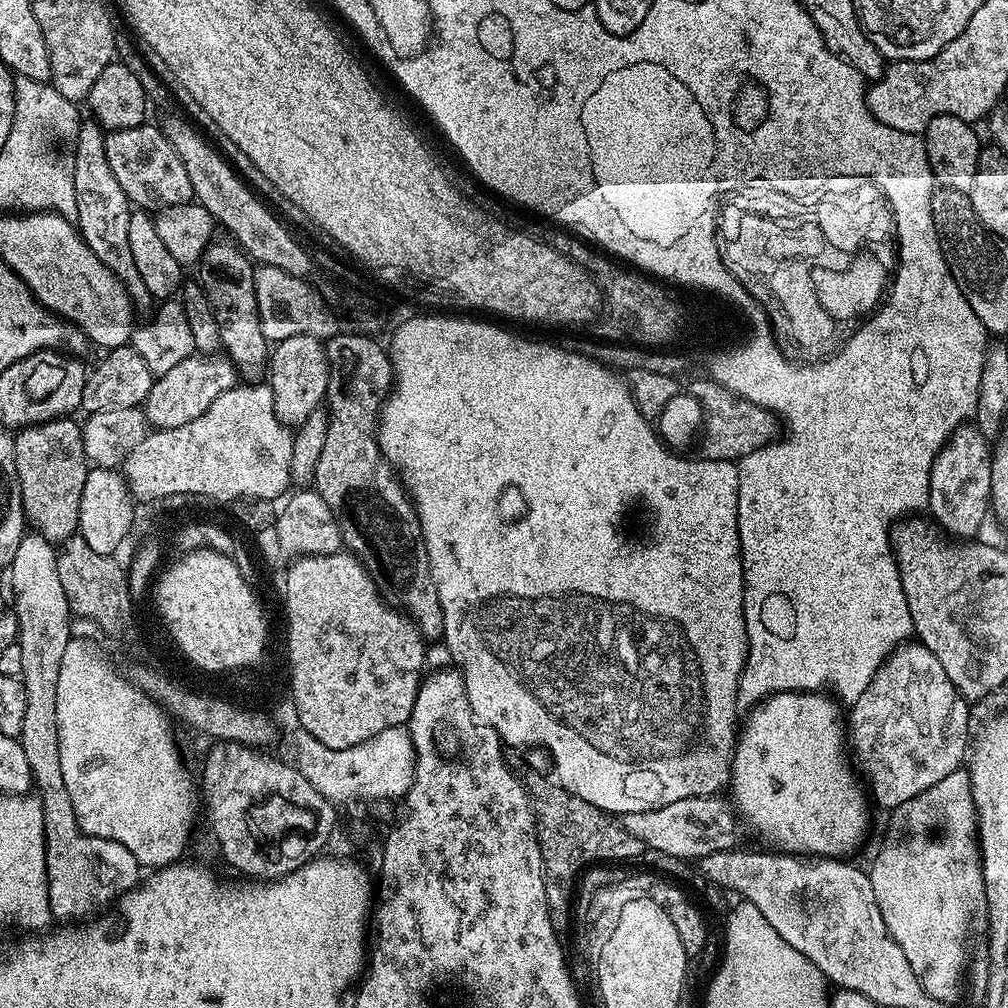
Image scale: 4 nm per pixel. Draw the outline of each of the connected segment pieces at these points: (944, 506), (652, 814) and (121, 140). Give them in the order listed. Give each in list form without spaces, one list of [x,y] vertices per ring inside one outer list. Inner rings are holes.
[[[961,426],[952,433],[944,449],[936,455],[930,472],[932,494],[928,498],[928,508],[931,519],[940,531],[957,541],[964,542],[975,537],[972,535],[983,526],[984,519],[989,519],[993,451],[993,445],[980,433],[979,428]]]
[[[695,796],[662,806],[661,810],[628,814],[622,818],[624,828],[642,840],[647,849],[687,862],[696,862],[719,851],[731,850],[738,840],[738,816],[733,807],[718,796]]]
[[[145,122],[130,130],[108,132],[105,135],[106,158],[110,161],[110,170],[118,178],[118,186],[126,193],[129,201],[140,210],[159,210],[189,203],[193,199],[190,186],[190,174],[182,166],[182,158],[170,146],[164,137],[163,127]]]

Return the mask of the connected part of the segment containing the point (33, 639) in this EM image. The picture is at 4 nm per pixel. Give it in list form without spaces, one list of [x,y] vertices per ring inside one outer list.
[[[35,530],[25,531],[6,575],[12,579],[12,604],[16,607],[14,615],[22,650],[22,674],[18,678],[26,690],[26,715],[22,718],[18,739],[22,750],[26,750],[26,762],[30,762],[32,778],[35,787],[40,787],[38,795],[44,806],[48,907],[60,922],[80,922],[95,917],[92,915],[96,908],[111,900],[112,903],[119,901],[124,893],[137,887],[142,880],[142,869],[126,846],[91,836],[80,829],[62,778],[56,713],[58,670],[62,670],[62,654],[66,654],[68,641],[74,636],[74,613],[68,607],[66,590],[62,590],[62,581],[58,578],[57,555],[53,541]]]

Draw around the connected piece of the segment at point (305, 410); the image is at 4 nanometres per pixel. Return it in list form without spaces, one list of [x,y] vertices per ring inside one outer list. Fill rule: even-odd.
[[[294,334],[294,338],[279,341],[270,352],[270,387],[274,394],[276,416],[289,426],[299,426],[318,407],[325,403],[328,394],[328,350],[325,341],[319,336]]]

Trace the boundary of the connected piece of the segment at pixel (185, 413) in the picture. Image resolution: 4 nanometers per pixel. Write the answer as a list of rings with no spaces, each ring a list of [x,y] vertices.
[[[193,354],[153,379],[152,389],[142,407],[153,429],[186,426],[186,422],[194,422],[194,418],[206,414],[206,410],[210,410],[210,404],[226,390],[235,388],[237,383],[236,367],[227,355]]]

